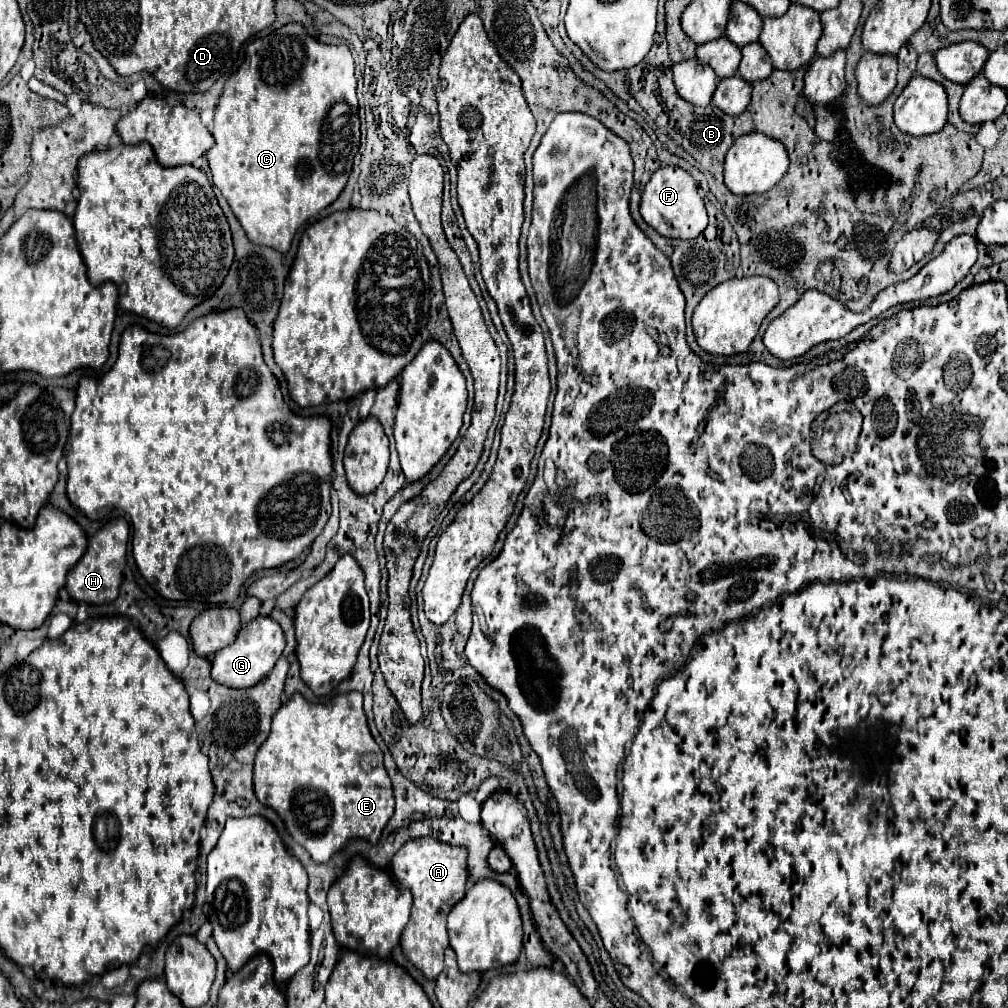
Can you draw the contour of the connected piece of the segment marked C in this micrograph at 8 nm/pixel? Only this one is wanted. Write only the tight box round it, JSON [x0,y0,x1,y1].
[206,24,360,254]

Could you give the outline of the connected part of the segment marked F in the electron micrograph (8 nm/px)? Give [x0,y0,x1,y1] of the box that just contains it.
[640,166,708,240]

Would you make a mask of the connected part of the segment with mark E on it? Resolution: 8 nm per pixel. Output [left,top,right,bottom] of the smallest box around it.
[254,694,394,862]

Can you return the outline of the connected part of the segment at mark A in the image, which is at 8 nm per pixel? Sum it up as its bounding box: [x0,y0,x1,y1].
[392,838,468,980]

